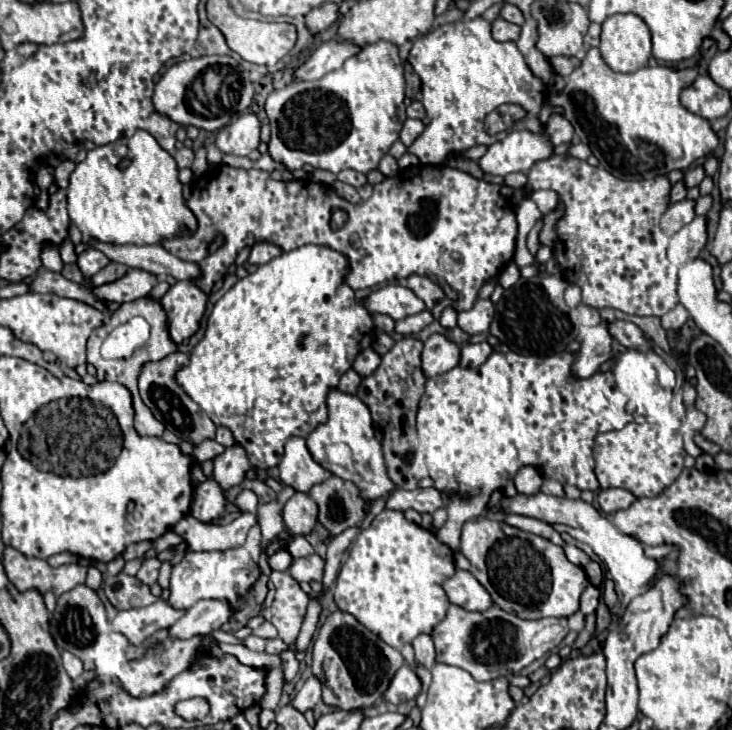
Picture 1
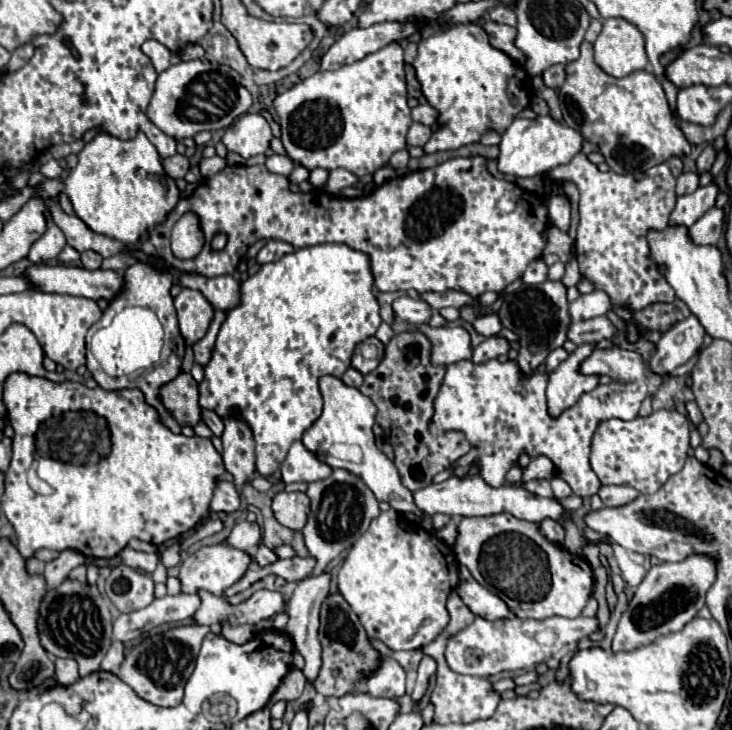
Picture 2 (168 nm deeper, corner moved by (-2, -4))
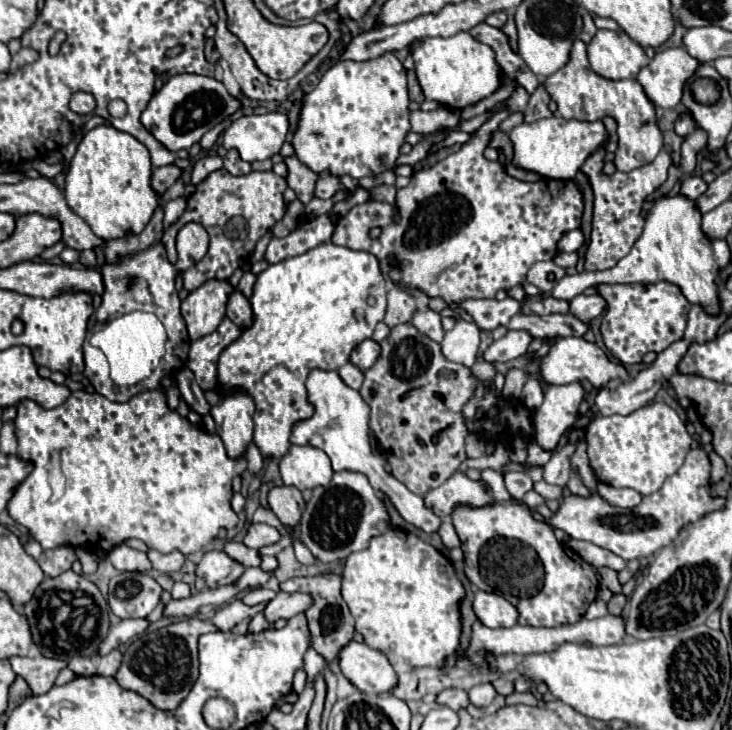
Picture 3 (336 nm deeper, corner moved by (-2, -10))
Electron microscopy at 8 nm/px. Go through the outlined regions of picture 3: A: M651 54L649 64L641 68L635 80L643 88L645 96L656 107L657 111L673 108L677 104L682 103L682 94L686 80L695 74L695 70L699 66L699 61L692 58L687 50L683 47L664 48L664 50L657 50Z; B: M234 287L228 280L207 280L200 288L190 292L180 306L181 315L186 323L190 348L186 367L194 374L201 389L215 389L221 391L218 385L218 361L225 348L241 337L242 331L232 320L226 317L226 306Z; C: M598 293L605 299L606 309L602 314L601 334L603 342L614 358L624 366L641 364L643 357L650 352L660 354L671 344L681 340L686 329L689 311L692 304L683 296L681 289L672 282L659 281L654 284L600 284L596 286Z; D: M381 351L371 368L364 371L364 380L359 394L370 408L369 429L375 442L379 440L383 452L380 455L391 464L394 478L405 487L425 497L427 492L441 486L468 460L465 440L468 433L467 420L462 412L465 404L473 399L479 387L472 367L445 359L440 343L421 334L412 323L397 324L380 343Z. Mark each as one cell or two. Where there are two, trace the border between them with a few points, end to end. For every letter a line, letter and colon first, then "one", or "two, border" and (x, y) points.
A: one
B: two, border (225, 317), (213, 331), (190, 342)
C: one
D: one

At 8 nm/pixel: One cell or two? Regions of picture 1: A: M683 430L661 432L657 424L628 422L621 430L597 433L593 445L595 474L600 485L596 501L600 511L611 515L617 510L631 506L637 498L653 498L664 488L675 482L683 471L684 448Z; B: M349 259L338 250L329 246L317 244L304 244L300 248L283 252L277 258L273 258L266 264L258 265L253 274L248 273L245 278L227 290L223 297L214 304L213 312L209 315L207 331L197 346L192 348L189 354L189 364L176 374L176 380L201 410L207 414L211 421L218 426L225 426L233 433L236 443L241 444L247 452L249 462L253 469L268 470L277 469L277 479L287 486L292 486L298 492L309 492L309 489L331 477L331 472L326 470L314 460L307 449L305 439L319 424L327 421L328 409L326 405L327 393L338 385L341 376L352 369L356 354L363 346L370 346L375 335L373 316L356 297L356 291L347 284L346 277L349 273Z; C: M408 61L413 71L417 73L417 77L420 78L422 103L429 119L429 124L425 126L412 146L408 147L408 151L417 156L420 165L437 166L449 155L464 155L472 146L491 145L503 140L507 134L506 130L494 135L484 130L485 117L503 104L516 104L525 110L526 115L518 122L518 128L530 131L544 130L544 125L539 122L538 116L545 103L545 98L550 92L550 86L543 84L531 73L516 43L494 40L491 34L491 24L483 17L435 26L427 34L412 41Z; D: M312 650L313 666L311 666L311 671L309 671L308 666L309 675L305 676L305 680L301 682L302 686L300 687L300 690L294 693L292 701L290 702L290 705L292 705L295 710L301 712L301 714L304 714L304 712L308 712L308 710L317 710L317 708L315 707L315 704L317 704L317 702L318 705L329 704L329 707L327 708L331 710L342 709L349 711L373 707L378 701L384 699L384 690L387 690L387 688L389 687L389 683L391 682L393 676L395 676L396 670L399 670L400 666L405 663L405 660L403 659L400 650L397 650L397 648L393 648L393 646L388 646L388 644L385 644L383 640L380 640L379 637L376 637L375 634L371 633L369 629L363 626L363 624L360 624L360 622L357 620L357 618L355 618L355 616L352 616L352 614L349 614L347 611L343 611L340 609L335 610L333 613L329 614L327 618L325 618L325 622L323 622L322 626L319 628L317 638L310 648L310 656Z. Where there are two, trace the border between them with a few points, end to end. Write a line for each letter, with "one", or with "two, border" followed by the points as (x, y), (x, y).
A: two, border (600, 489), (605, 487), (622, 487), (628, 489), (635, 498)
B: two, border (303, 439), (298, 435), (294, 435), (284, 444), (283, 454), (277, 464), (277, 468)
C: one
D: two, border (309, 674), (319, 682), (321, 703)

